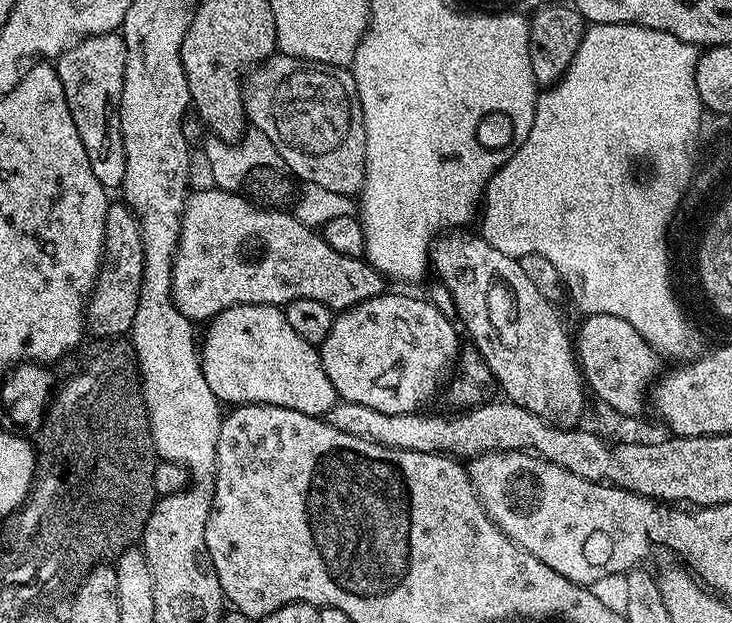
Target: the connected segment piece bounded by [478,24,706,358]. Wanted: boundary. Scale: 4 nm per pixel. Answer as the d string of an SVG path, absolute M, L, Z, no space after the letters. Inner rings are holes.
M632 24L591 25L585 31L582 42L578 46L578 54L574 54L563 78L545 87L537 95L534 126L530 126L530 134L526 134L526 142L515 145L508 161L492 175L490 182L484 188L482 211L478 216L479 235L508 257L520 259L526 254L542 254L553 263L558 274L574 278L580 304L588 308L591 315L614 314L630 322L630 326L634 326L634 330L638 330L638 334L642 334L642 338L646 338L646 342L655 352L660 353L661 357L695 358L701 355L706 345L700 337L699 330L695 328L695 323L691 319L683 321L680 318L680 313L676 312L676 305L672 303L672 296L669 296L668 280L665 280L664 235L662 235L665 220L668 220L668 212L672 211L677 196L680 196L681 185L686 179L688 142L696 132L697 120L699 118L696 92L692 84L692 60L652 60L652 52L648 52L648 48L632 48ZM635 155L649 156L655 164L655 176L646 185L633 183L632 176L627 175L629 164L632 164Z

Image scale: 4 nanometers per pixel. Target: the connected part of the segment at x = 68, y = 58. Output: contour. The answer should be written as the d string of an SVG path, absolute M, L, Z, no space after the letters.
M114 31L87 36L73 48L67 48L61 56L55 57L54 67L62 82L62 90L66 90L66 106L70 106L70 118L74 118L74 126L78 126L78 138L82 138L82 146L86 146L86 158L90 158L90 170L94 170L94 178L98 178L104 188L119 189L126 174L126 154L120 133L120 103L126 74L126 46L123 35Z

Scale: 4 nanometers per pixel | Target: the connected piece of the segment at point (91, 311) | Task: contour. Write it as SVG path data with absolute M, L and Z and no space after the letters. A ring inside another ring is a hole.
M123 202L109 203L106 210L106 230L104 231L104 258L100 262L100 273L96 275L96 284L92 288L92 294L88 298L88 307L86 309L86 328L89 333L92 332L96 336L116 336L112 338L120 338L123 334L131 333L132 323L134 322L134 314L138 310L138 294L142 290L142 266L144 265L144 259L142 258L142 234L140 233L140 224L136 221L136 215L132 213L132 209Z

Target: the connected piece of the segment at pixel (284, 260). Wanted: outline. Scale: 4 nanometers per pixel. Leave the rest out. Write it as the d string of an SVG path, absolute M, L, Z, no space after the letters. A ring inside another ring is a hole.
M215 186L207 187L202 189L201 192L193 191L184 202L184 213L180 219L180 237L178 238L176 257L172 267L172 301L176 309L186 319L193 322L199 322L199 320L207 322L230 306L238 306L239 304L275 304L283 306L298 298L314 298L314 302L322 302L327 308L343 310L358 306L358 302L366 302L375 296L385 295L385 277L381 276L380 271L373 264L368 263L363 258L346 258L346 254L338 254L338 250L326 246L323 235L317 229L306 227L301 220L296 219L295 215L288 213L287 216L287 211L265 208L249 200L247 195L241 194L239 191L225 192L224 189Z

